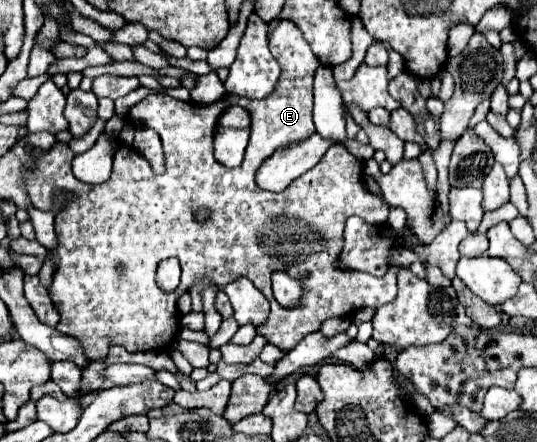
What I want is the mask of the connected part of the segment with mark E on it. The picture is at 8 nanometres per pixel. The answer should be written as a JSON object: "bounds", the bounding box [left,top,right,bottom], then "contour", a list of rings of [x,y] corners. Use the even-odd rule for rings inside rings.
{"bounds":[25,20,397,362],"contour":[[[281,20],[277,30],[271,34],[269,50],[281,64],[281,76],[271,96],[263,100],[239,98],[239,106],[251,114],[251,138],[245,152],[245,160],[239,168],[227,168],[219,164],[213,156],[215,124],[229,106],[237,104],[237,96],[227,94],[215,104],[199,106],[193,102],[175,100],[167,94],[149,94],[145,100],[141,100],[131,108],[129,122],[145,124],[161,136],[167,160],[167,168],[163,174],[153,174],[149,162],[145,162],[141,154],[129,150],[127,146],[119,146],[113,158],[111,178],[97,186],[81,184],[71,172],[71,162],[75,154],[67,144],[61,142],[55,142],[53,148],[37,160],[35,172],[25,174],[31,202],[39,210],[53,210],[57,192],[71,194],[71,200],[65,204],[65,208],[55,212],[55,232],[59,238],[59,246],[53,250],[53,254],[55,260],[59,258],[59,266],[57,274],[53,276],[49,294],[57,314],[61,316],[55,330],[77,338],[89,360],[93,362],[107,360],[107,350],[111,342],[105,342],[105,336],[111,338],[113,344],[119,344],[129,352],[167,350],[169,344],[179,334],[181,314],[177,310],[177,298],[183,292],[187,292],[191,282],[199,276],[209,276],[213,278],[215,284],[227,284],[231,280],[247,276],[255,284],[255,288],[261,290],[265,298],[271,302],[269,320],[257,326],[257,334],[263,336],[269,344],[277,346],[279,350],[291,350],[301,338],[305,338],[311,332],[317,332],[321,322],[327,318],[349,316],[365,306],[379,308],[395,298],[395,274],[397,274],[395,268],[389,268],[389,272],[383,278],[375,278],[365,272],[341,272],[335,266],[337,256],[343,248],[343,226],[349,216],[359,216],[365,222],[387,222],[389,214],[389,206],[385,206],[381,198],[377,198],[365,188],[363,162],[357,160],[345,146],[331,146],[329,152],[319,160],[319,164],[309,172],[305,172],[303,176],[299,176],[295,182],[291,182],[285,188],[285,192],[273,194],[257,186],[255,174],[261,162],[269,158],[269,154],[275,154],[277,148],[281,146],[301,142],[315,132],[311,110],[313,110],[313,74],[319,68],[317,56],[311,52],[301,30],[289,20]],[[197,208],[211,210],[211,216],[203,224],[195,222],[193,218]],[[169,256],[177,256],[181,260],[181,270],[183,270],[181,284],[173,292],[161,290],[155,280],[159,262]],[[273,270],[285,270],[293,278],[303,280],[305,294],[297,308],[285,310],[279,308],[279,304],[275,302],[271,292]]]}

